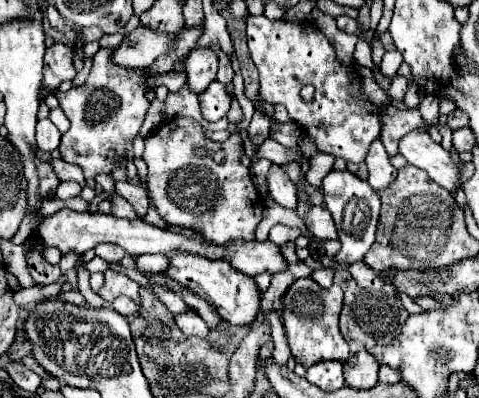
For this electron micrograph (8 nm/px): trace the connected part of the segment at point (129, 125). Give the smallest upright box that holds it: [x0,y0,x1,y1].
[57,28,201,178]

